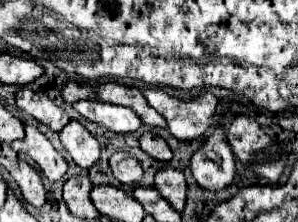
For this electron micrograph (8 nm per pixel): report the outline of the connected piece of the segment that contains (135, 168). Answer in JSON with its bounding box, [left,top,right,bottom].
[110,151,144,185]

